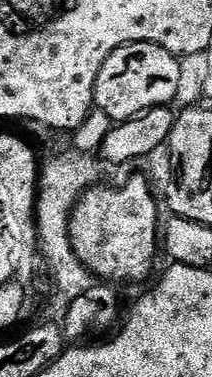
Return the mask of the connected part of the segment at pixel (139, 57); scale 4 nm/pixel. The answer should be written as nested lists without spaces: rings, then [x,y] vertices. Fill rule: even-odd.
[[[127,43],[111,53],[101,65],[95,82],[95,107],[113,121],[137,119],[154,107],[174,104],[183,83],[183,67],[178,58],[152,43]]]

